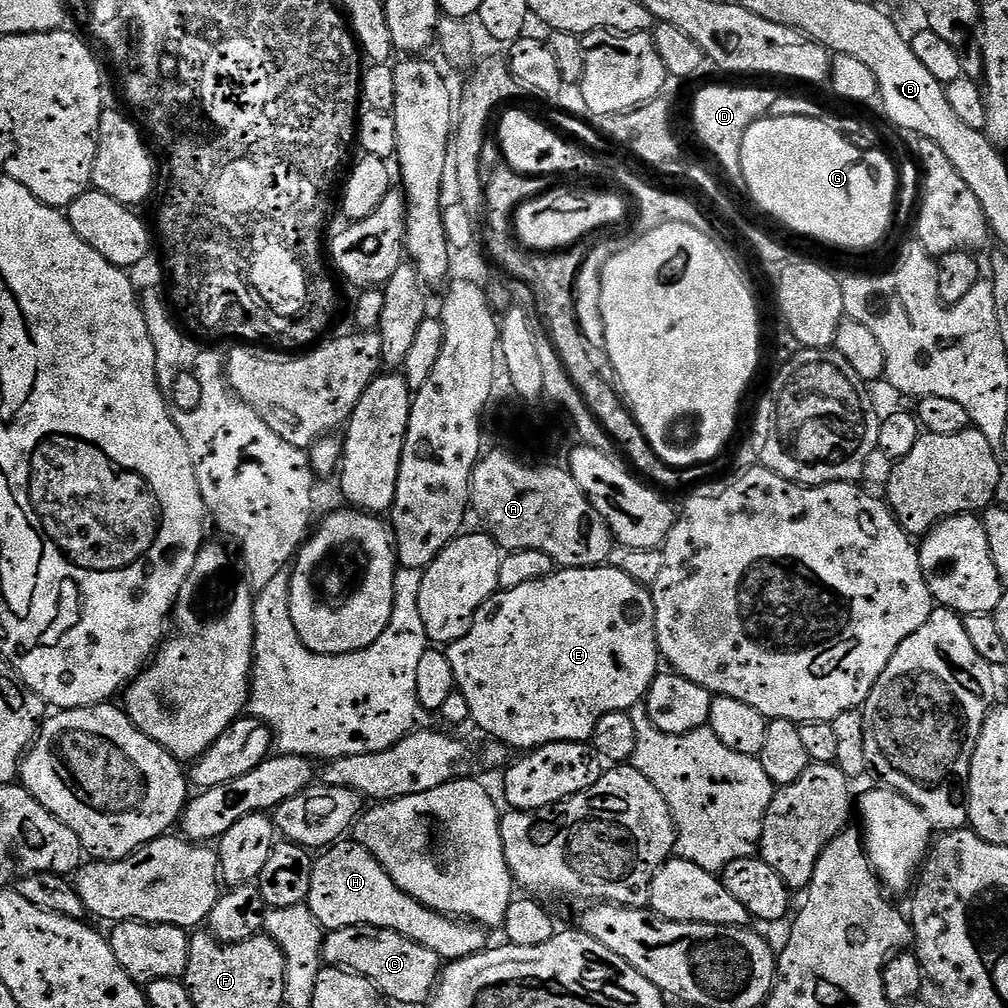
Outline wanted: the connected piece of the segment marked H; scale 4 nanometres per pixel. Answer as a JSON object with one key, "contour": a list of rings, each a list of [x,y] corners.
{"contour":[[[337,842],[312,865],[308,909],[325,930],[369,924],[386,930],[394,930],[426,950],[434,950],[441,961],[465,960],[489,947],[489,929],[467,918],[445,916],[422,902],[410,898],[386,874],[386,870],[359,842]]]}

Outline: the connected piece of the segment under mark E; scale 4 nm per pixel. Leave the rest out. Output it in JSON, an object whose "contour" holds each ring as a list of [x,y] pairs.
{"contour":[[[601,566],[599,568],[560,568],[552,573],[552,575],[542,578],[538,582],[526,582],[526,586],[514,586],[507,590],[497,591],[496,595],[491,596],[478,610],[478,614],[474,618],[474,626],[470,630],[470,634],[466,634],[466,638],[462,638],[458,642],[447,645],[446,651],[450,658],[450,666],[454,670],[454,678],[456,679],[456,691],[462,694],[462,698],[466,698],[466,702],[470,702],[470,714],[472,715],[471,723],[477,724],[482,731],[488,735],[493,741],[501,744],[507,744],[509,749],[524,748],[520,750],[535,750],[541,748],[543,744],[557,744],[565,740],[566,742],[581,742],[591,741],[594,730],[598,726],[598,722],[606,714],[611,712],[628,712],[635,709],[636,704],[645,699],[648,695],[648,688],[652,685],[652,680],[658,675],[656,668],[656,660],[658,661],[658,649],[656,647],[656,615],[654,614],[654,602],[652,601],[651,591],[645,585],[634,582],[634,578],[626,578],[626,574],[622,574],[622,570],[611,566]]]}

